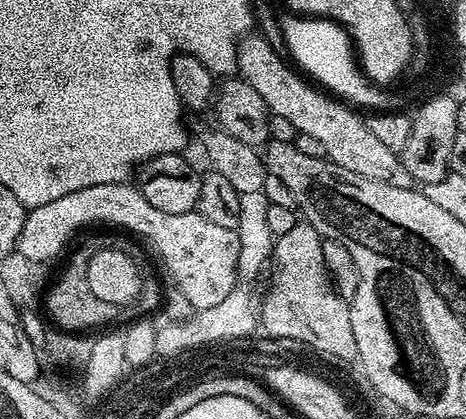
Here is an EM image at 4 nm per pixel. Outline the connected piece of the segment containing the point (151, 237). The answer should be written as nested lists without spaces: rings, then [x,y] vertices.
[[[128,181],[90,185],[90,189],[78,189],[74,193],[66,193],[66,197],[59,196],[58,201],[31,208],[20,240],[16,243],[16,251],[40,265],[48,265],[51,259],[69,250],[68,242],[83,227],[96,227],[99,223],[141,235],[160,254],[167,274],[175,279],[189,308],[200,311],[221,304],[236,285],[240,242],[233,228],[214,225],[214,221],[196,211],[162,213],[162,209],[154,209],[154,205],[146,201],[139,186]]]

